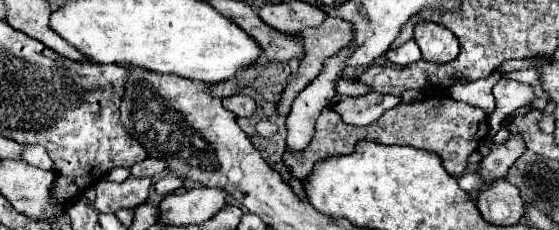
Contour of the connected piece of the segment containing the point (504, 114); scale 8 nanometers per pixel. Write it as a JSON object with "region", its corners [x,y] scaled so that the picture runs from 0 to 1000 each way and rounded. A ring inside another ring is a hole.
{"region":[[[898,339],[884,383],[880,409],[887,426],[887,470],[877,496],[877,583],[884,591],[894,565],[898,522],[905,522],[923,470],[934,470],[941,452],[948,452],[959,417],[952,400],[952,383],[945,365],[930,365],[919,348],[905,348]]]}

